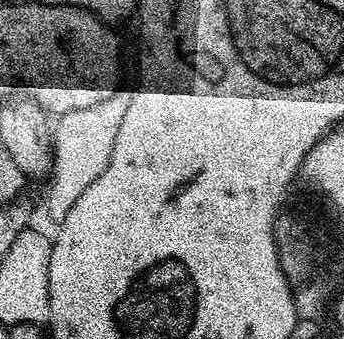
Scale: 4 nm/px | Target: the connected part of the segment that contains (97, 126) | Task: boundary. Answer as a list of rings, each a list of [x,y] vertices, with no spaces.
[[[121,92],[113,94],[92,108],[80,109],[60,115],[54,123],[54,165],[51,171],[52,186],[47,190],[45,204],[53,223],[59,224],[107,168],[114,151],[116,133],[127,112],[128,97]]]

